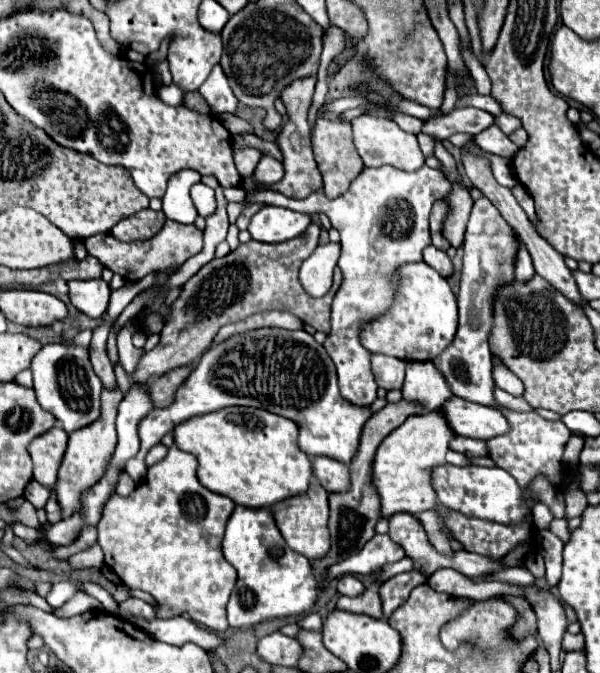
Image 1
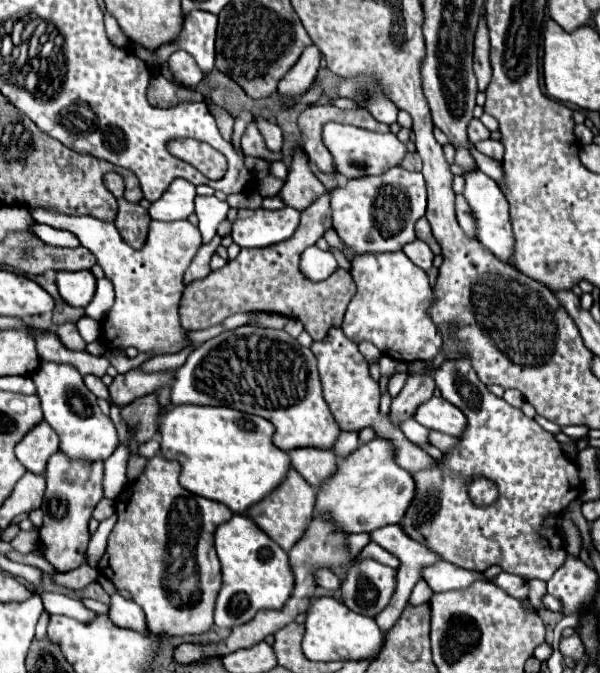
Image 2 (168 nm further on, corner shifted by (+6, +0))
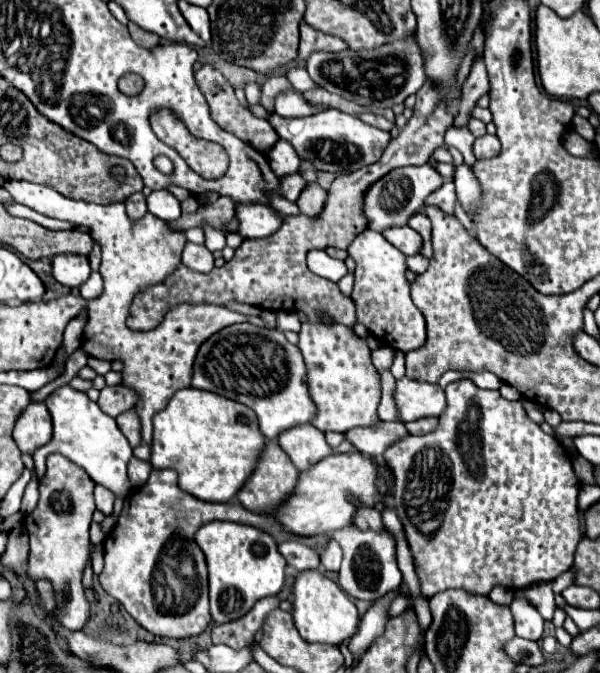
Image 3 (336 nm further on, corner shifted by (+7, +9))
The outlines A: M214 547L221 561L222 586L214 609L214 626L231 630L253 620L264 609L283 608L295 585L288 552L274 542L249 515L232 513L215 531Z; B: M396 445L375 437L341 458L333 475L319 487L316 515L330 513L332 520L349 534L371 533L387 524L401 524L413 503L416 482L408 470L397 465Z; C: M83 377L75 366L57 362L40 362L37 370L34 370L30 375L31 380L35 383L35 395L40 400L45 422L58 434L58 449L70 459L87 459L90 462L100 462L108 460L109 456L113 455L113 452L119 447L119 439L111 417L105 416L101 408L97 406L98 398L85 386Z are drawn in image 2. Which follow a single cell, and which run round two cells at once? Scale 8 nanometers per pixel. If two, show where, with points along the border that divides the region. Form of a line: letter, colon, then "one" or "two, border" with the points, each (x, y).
A: one
B: one
C: one

